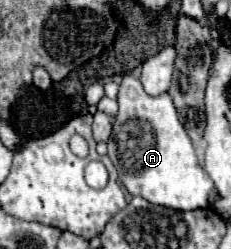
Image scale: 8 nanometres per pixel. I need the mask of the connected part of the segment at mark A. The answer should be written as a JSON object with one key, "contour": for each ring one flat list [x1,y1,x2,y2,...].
{"contour":[[125,76,119,88,119,114,113,122,113,132,107,142,107,156,115,164,119,182,129,194,137,194,151,204,173,210,197,210,209,206,213,180,199,166,193,144,179,122,177,110,169,94,157,98,147,96,141,82]]}

